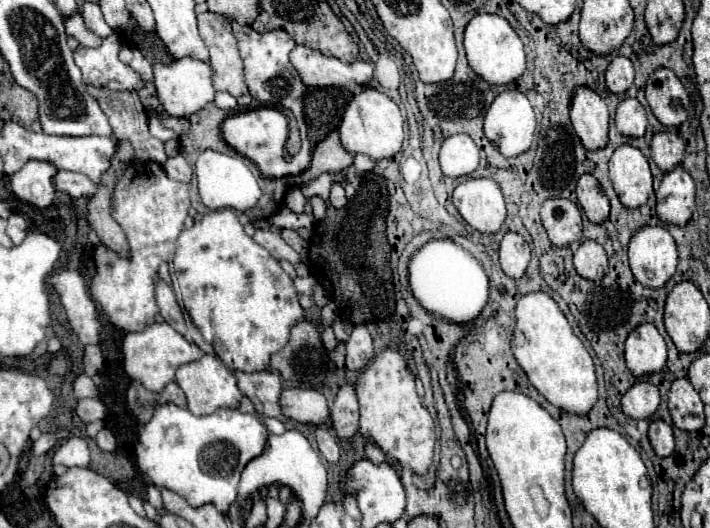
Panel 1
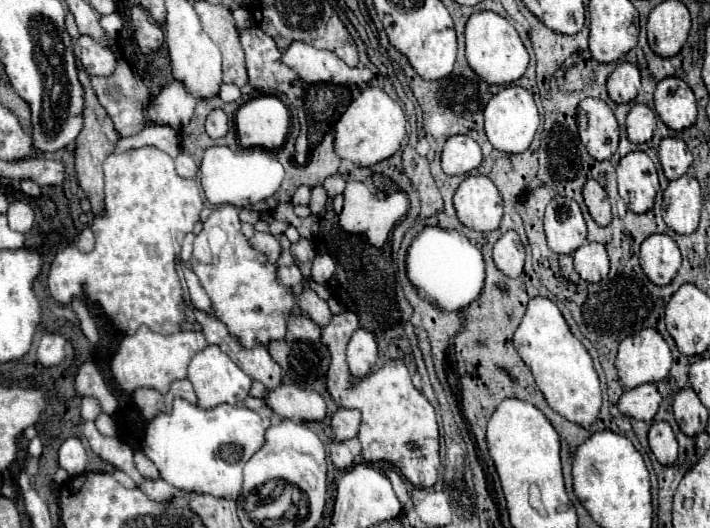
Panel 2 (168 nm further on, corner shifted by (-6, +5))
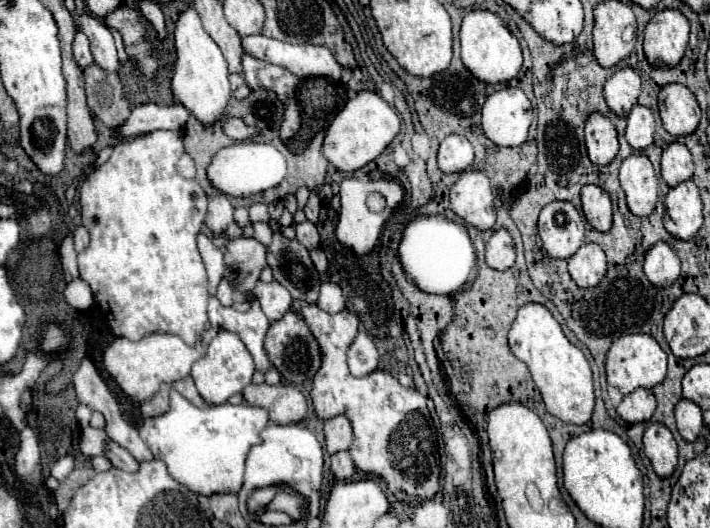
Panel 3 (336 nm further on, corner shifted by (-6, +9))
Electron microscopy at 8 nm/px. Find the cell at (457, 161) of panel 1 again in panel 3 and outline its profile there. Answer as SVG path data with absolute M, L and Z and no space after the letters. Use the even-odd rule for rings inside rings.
M448 135L438 149L438 167L444 173L460 173L474 161L474 147L462 135Z

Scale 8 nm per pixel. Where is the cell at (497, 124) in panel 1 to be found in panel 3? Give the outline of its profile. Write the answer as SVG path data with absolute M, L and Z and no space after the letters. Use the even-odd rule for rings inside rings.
M504 87L482 105L482 129L498 147L516 147L528 139L532 103L520 87Z

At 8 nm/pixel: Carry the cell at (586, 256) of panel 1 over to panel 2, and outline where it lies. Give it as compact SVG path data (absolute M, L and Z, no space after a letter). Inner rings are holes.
M584 243L574 251L574 269L588 283L598 283L608 275L610 263L604 245L600 243Z

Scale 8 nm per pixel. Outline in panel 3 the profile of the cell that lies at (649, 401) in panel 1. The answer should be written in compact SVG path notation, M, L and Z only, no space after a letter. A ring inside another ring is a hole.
M636 389L624 395L622 403L616 407L618 415L628 423L646 423L656 411L656 397L650 389Z

